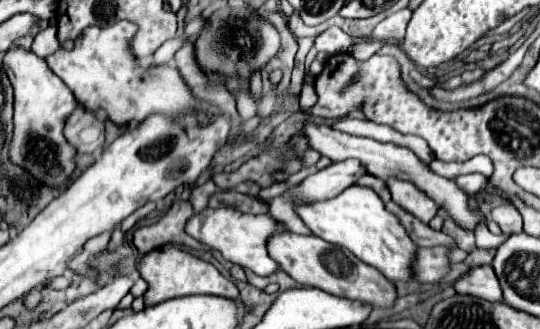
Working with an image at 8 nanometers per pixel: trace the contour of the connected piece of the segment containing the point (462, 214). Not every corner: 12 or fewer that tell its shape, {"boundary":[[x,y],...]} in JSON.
{"boundary":[[307,125],[311,149],[413,183],[465,231],[485,223],[451,179],[407,147]]}

